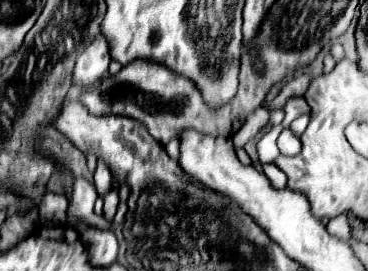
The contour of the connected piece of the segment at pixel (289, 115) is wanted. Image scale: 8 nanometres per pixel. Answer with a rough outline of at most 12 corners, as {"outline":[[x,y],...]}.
{"outline":[[291,98],[283,106],[283,128],[297,116],[307,114],[309,106],[303,98]]}

